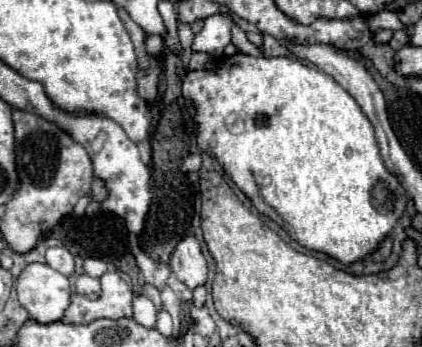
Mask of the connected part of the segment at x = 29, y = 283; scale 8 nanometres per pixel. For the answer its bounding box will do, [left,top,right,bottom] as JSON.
[16,262,70,324]

